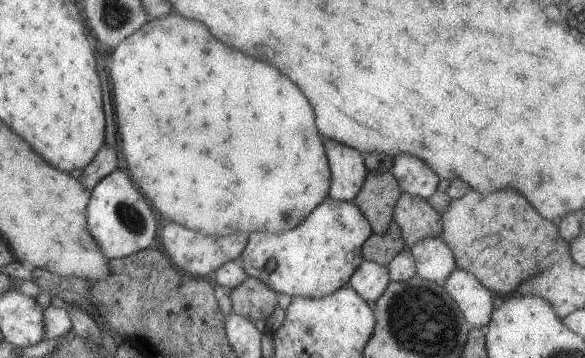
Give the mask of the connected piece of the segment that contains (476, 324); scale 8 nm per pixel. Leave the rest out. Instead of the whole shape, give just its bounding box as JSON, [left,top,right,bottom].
[444,268,494,329]

